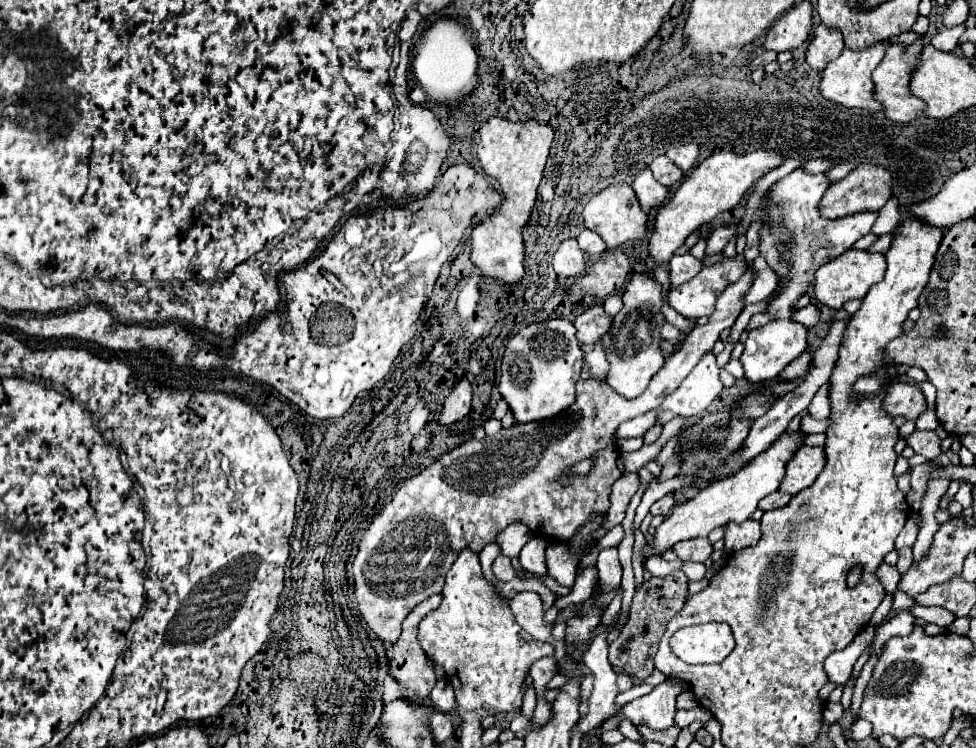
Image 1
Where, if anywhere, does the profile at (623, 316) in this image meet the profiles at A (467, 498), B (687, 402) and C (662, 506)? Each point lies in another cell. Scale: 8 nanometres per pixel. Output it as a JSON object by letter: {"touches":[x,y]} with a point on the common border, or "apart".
{"A":{"touches":[641,392]},"B":"apart","C":"apart"}

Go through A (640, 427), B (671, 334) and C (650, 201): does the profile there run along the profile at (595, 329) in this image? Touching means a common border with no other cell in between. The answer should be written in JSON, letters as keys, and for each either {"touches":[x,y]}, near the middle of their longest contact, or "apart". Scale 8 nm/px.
{"A":"apart","B":"apart","C":"apart"}

